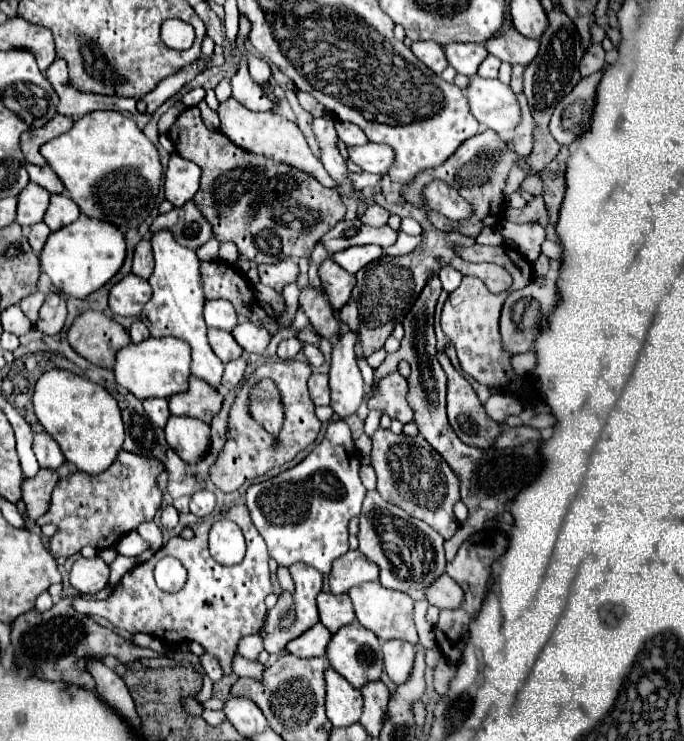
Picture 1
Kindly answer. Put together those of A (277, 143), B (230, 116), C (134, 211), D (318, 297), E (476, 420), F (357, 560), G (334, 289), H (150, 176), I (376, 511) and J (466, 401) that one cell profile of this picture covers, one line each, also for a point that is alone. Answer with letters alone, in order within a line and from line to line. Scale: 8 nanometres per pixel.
A B
C H
D
E J
F
G
I

